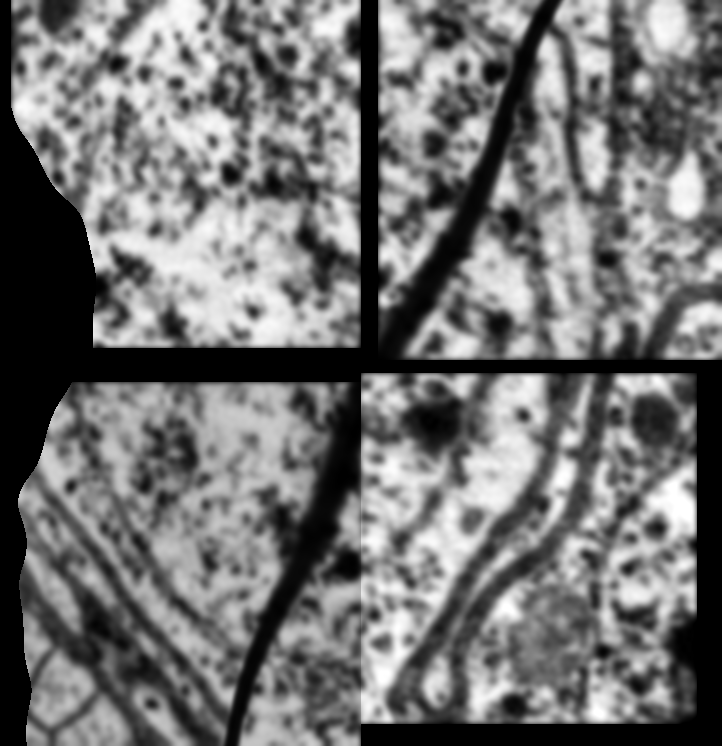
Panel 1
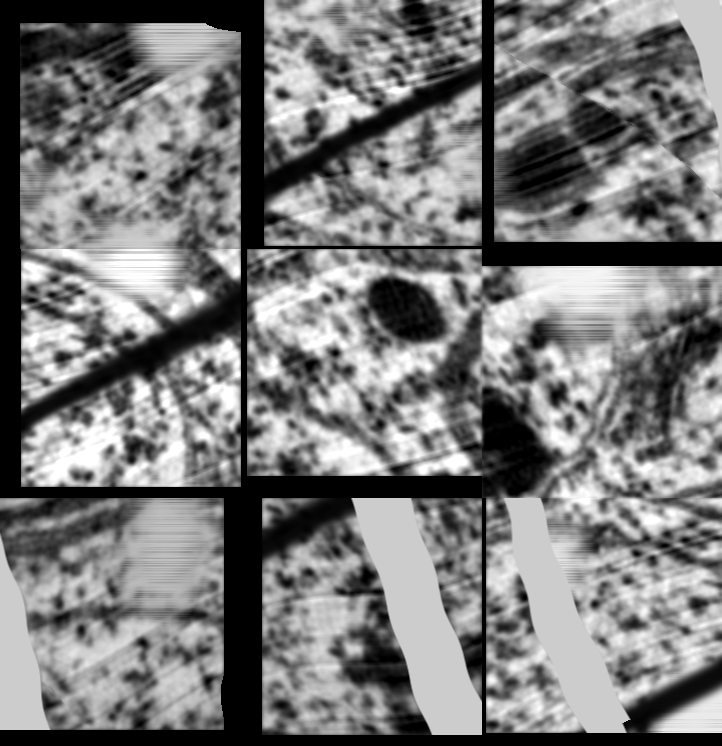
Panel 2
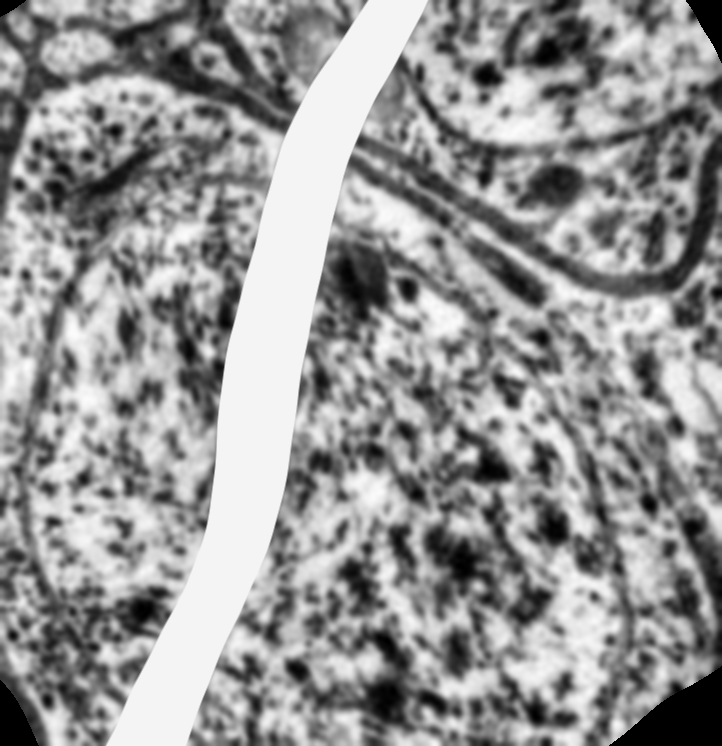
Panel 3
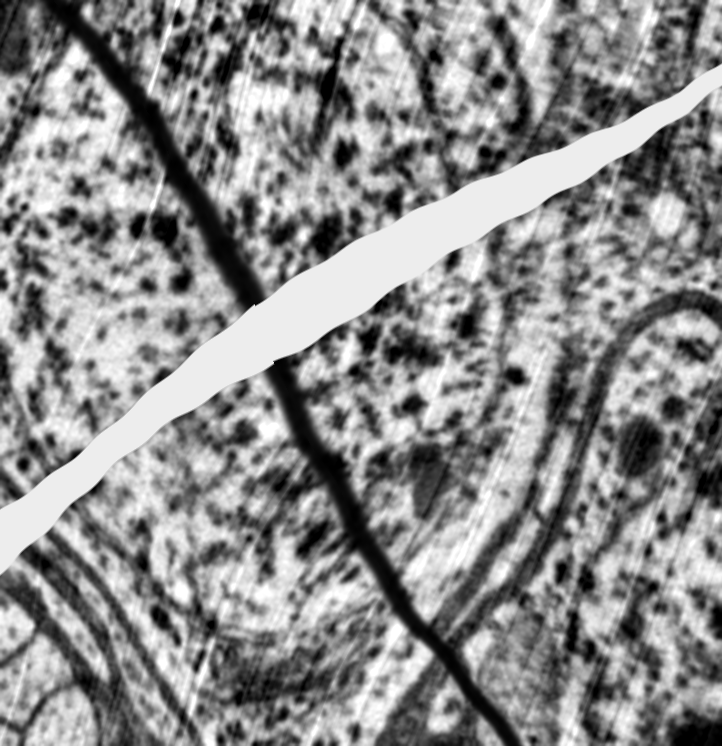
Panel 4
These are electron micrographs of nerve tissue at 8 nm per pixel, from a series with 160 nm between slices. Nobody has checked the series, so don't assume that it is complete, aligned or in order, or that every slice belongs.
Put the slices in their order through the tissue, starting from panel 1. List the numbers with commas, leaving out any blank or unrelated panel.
1, 4, 3, 2

